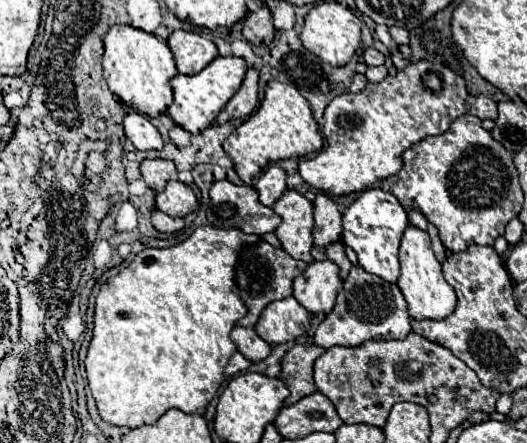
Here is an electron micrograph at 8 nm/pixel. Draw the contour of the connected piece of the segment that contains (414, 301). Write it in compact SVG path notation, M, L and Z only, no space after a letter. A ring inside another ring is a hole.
M409 225L403 233L401 247L399 247L399 261L401 261L401 277L397 281L401 293L405 295L405 301L409 305L409 315L413 319L443 319L447 317L455 305L457 297L455 291L449 287L449 283L443 277L441 263L437 261L433 249L431 249L431 239L427 231Z

